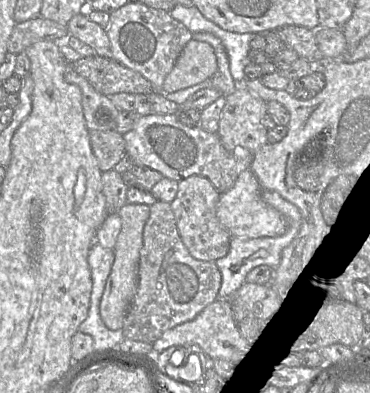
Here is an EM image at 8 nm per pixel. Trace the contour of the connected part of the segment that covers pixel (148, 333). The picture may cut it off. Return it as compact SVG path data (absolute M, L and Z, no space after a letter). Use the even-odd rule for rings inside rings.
M157 200L150 206L150 215L143 230L140 251L138 287L124 318L123 338L153 343L166 330L194 319L207 305L218 297L222 275L214 261L201 261L189 253L177 229L170 203Z

